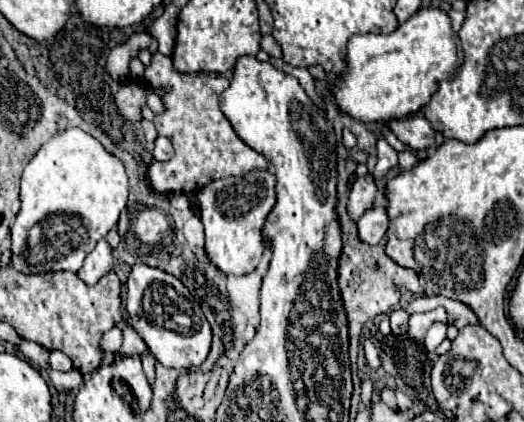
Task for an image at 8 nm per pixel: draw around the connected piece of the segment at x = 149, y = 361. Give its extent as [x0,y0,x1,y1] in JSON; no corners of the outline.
[142,353,156,385]

